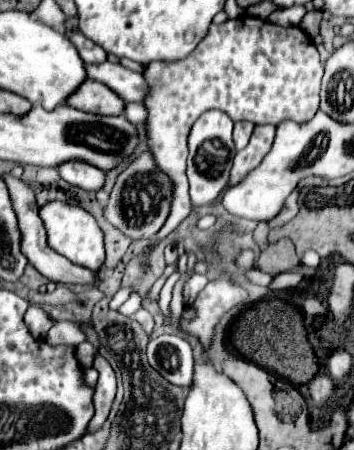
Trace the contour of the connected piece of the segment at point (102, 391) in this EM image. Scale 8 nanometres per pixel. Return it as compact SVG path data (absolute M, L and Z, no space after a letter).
M95 355L93 359L93 367L99 371L99 381L97 381L97 389L93 395L93 405L95 405L95 415L87 425L87 433L89 431L99 431L103 427L103 423L109 417L115 393L117 393L117 377L113 367L109 365L109 361L103 355Z

